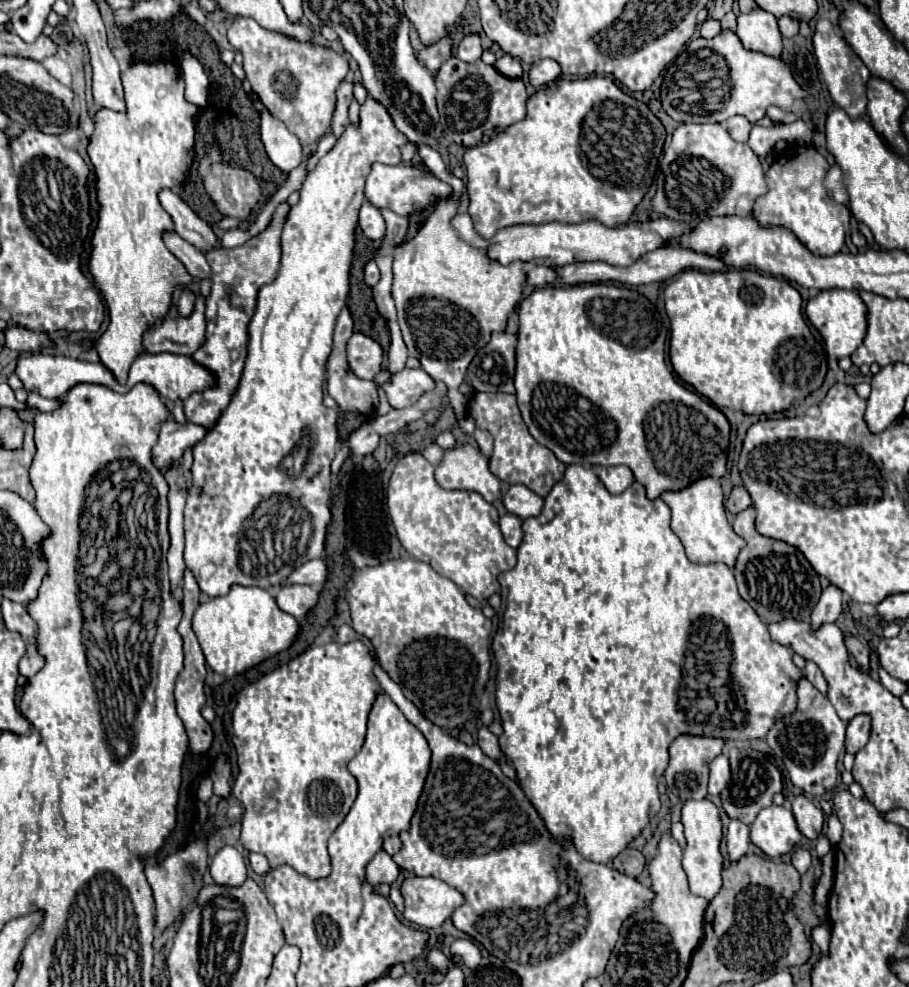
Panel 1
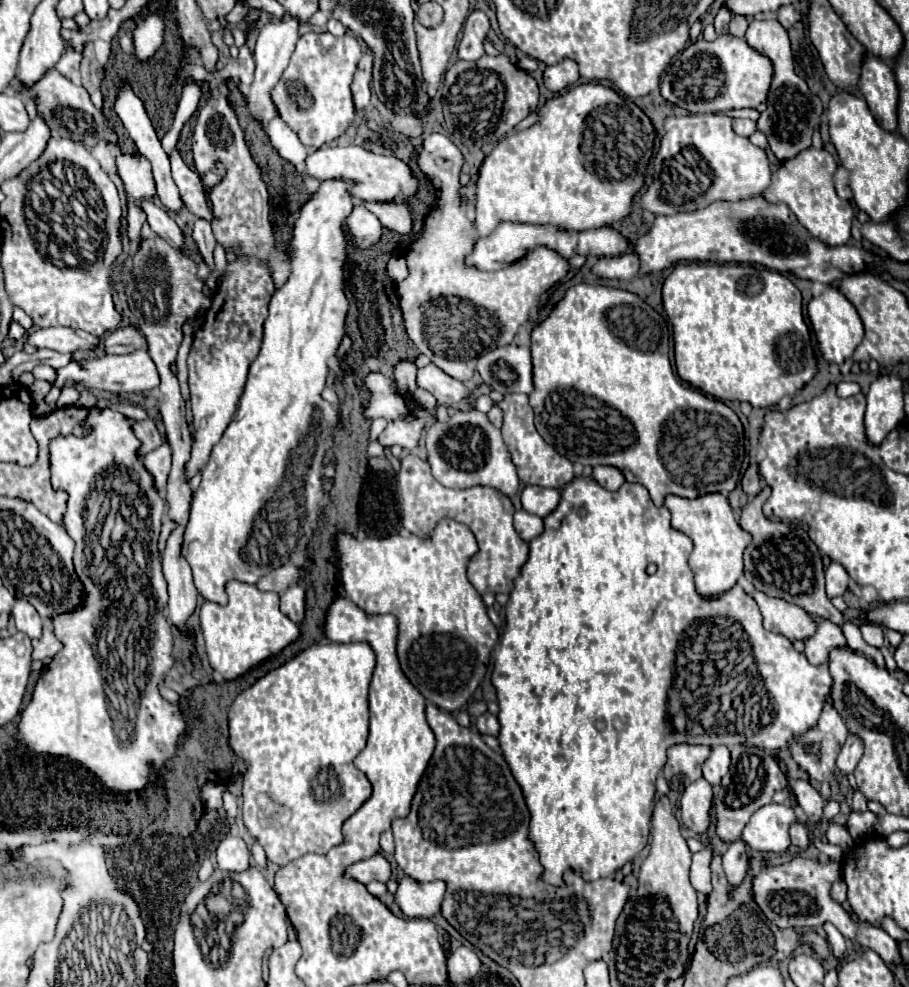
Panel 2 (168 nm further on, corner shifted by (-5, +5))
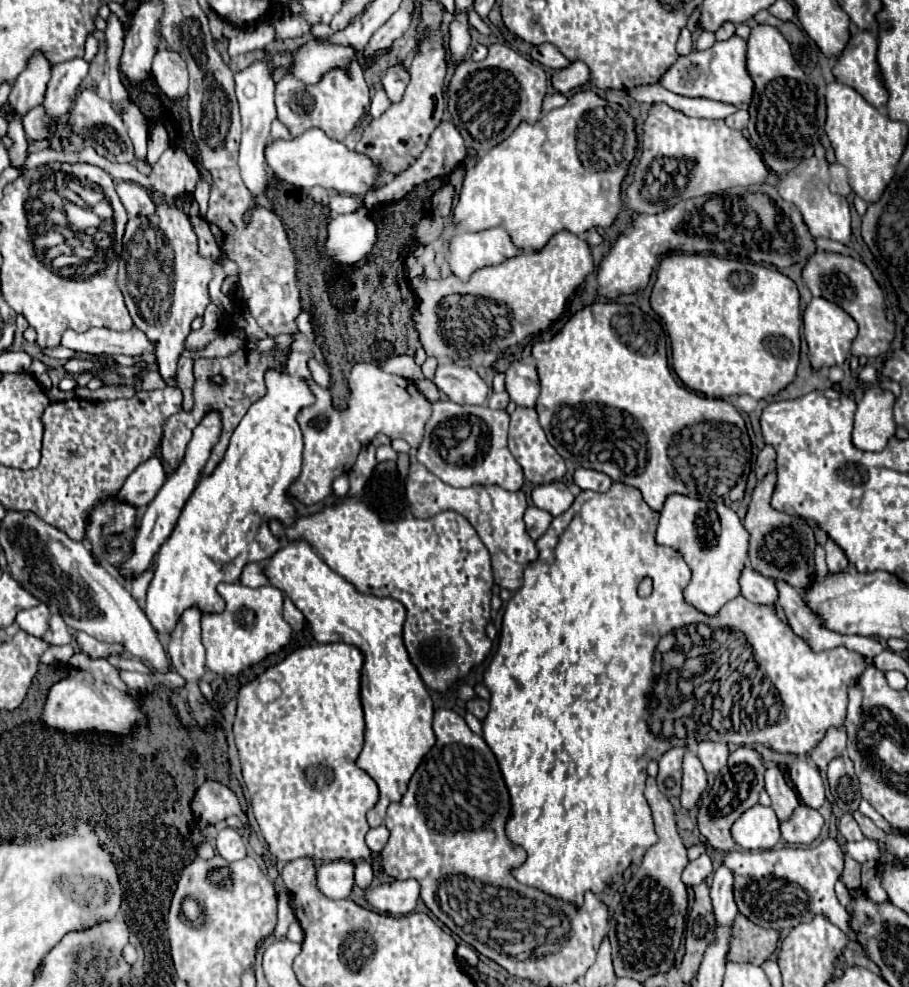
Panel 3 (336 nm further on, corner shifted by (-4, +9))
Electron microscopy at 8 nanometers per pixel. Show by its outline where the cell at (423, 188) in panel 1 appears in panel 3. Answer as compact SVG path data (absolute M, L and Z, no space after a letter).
M311 128L303 136L297 136L293 140L277 140L271 146L265 148L265 158L269 168L285 182L297 186L297 188L313 188L323 186L337 190L341 194L353 194L363 196L367 190L377 188L379 178L379 166L365 154L349 150L343 142L331 140L325 132Z

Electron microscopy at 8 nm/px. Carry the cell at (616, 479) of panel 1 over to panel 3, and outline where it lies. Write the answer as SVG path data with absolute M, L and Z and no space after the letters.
M577 468L575 472L575 484L581 490L593 490L593 492L607 492L613 484L613 480L597 470L591 468Z

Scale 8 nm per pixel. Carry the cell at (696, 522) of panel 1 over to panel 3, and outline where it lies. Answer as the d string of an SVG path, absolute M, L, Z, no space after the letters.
M681 494L667 496L657 528L657 544L673 546L683 554L693 572L691 582L685 588L685 600L707 616L719 612L725 602L739 594L739 576L747 560L749 532L737 514L723 502L707 504Z

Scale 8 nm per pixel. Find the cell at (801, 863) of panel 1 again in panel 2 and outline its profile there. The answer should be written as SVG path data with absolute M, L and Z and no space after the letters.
M796 820L794 824L792 824L792 828L790 828L790 840L792 840L792 844L794 846L798 846L800 850L806 850L808 848L808 830L806 830L806 826L800 822L800 820Z

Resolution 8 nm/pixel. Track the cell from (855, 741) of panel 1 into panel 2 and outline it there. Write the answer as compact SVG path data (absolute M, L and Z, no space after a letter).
M854 734L848 736L846 744L842 746L838 758L836 758L836 770L840 776L848 776L854 772L858 760L862 758L862 740Z

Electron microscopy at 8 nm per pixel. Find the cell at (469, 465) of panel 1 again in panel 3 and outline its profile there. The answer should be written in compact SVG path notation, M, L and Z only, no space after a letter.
M451 400L435 402L431 420L425 424L425 438L417 450L417 460L449 486L467 488L473 484L485 484L485 486L497 484L511 492L519 490L523 486L523 470L507 448L507 428L509 428L509 414L505 410L491 410L489 406L455 404Z

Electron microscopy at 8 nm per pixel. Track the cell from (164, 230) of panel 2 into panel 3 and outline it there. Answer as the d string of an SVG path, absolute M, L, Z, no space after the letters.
M119 182L117 194L131 216L151 216L155 214L155 202L147 194L147 190L133 182Z

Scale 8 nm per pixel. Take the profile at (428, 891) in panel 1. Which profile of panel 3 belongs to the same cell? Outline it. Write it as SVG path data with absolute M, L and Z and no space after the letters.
M393 880L393 882L379 884L375 888L367 888L365 898L379 912L403 916L415 910L421 898L419 892L421 888L417 880Z

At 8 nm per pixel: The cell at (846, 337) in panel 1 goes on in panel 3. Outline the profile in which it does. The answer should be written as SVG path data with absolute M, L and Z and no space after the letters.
M813 298L803 312L803 334L809 344L809 354L813 358L811 364L815 368L843 364L851 352L851 344L857 336L857 330L859 328L855 324L855 320L843 308L839 308L835 302L825 300L825 298Z

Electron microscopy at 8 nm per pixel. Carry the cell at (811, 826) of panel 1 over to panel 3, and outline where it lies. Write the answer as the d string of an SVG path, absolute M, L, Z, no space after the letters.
M795 758L793 766L789 770L789 776L791 776L791 782L795 784L803 804L807 804L809 808L815 808L815 810L819 810L825 804L823 780L811 762L807 762L803 758Z

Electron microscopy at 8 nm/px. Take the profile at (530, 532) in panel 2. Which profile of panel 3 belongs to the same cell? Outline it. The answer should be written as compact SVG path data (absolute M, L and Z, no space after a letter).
M529 506L525 510L525 526L527 526L527 534L537 540L545 534L545 530L549 528L553 516L541 508L535 508L535 506Z

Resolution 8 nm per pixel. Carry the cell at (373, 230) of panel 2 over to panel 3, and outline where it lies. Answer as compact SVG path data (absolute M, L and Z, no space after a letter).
M359 208L351 214L339 214L329 222L325 252L341 264L355 264L371 252L375 240L375 222L369 218L367 208Z

